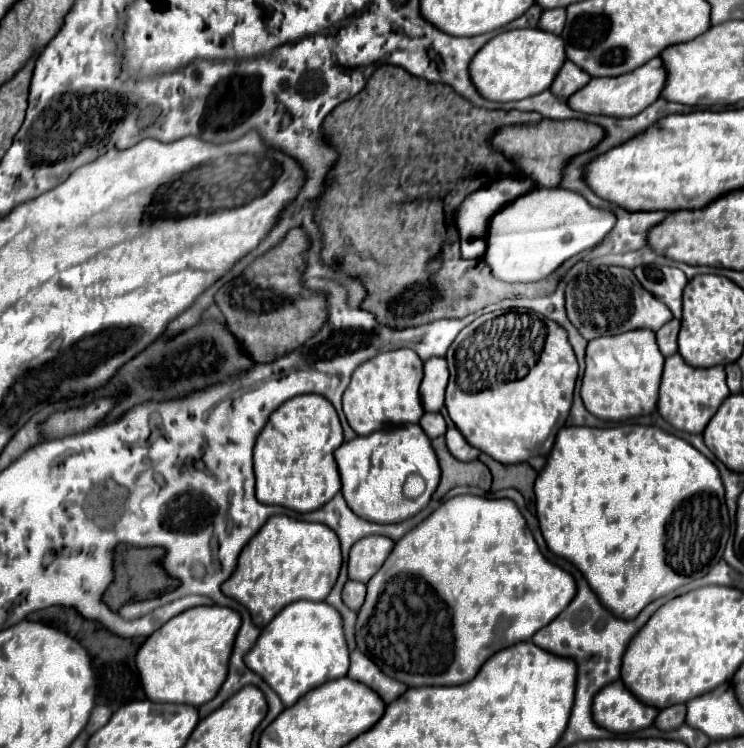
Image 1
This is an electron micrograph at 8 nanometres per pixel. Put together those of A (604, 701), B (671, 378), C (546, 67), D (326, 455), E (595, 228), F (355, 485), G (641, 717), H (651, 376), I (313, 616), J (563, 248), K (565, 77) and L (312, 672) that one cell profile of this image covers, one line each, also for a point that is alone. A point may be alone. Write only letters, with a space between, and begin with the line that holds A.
A G
B
C
D
E J
F
H
I L
K

